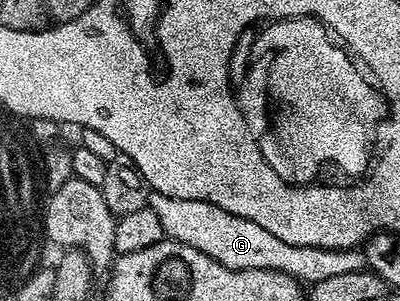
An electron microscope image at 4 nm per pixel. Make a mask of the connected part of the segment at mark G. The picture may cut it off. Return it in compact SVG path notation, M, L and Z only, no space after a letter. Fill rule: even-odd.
M153 191L147 206L153 210L155 217L159 217L167 239L191 245L191 249L207 253L211 261L219 261L219 265L232 271L271 269L300 279L302 284L312 285L327 281L327 277L335 277L339 273L359 273L367 267L364 250L336 251L307 245L287 245L287 241L279 241L279 237L263 229L263 225L255 225L255 221L247 221L247 217L235 217L235 213L227 213L227 209L219 209L219 205L211 205L207 201L187 201L183 197L167 197Z

